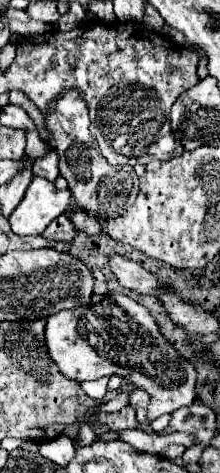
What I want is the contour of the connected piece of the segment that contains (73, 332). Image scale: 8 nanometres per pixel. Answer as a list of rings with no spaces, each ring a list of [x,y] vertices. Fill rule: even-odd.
[[[94,294],[90,304],[50,316],[46,322],[46,342],[50,358],[58,364],[60,372],[72,380],[82,382],[120,376],[130,378],[136,388],[146,390],[150,394],[149,421],[190,406],[196,400],[196,368],[160,334],[150,312],[126,294]],[[90,336],[94,344],[88,340]]]

